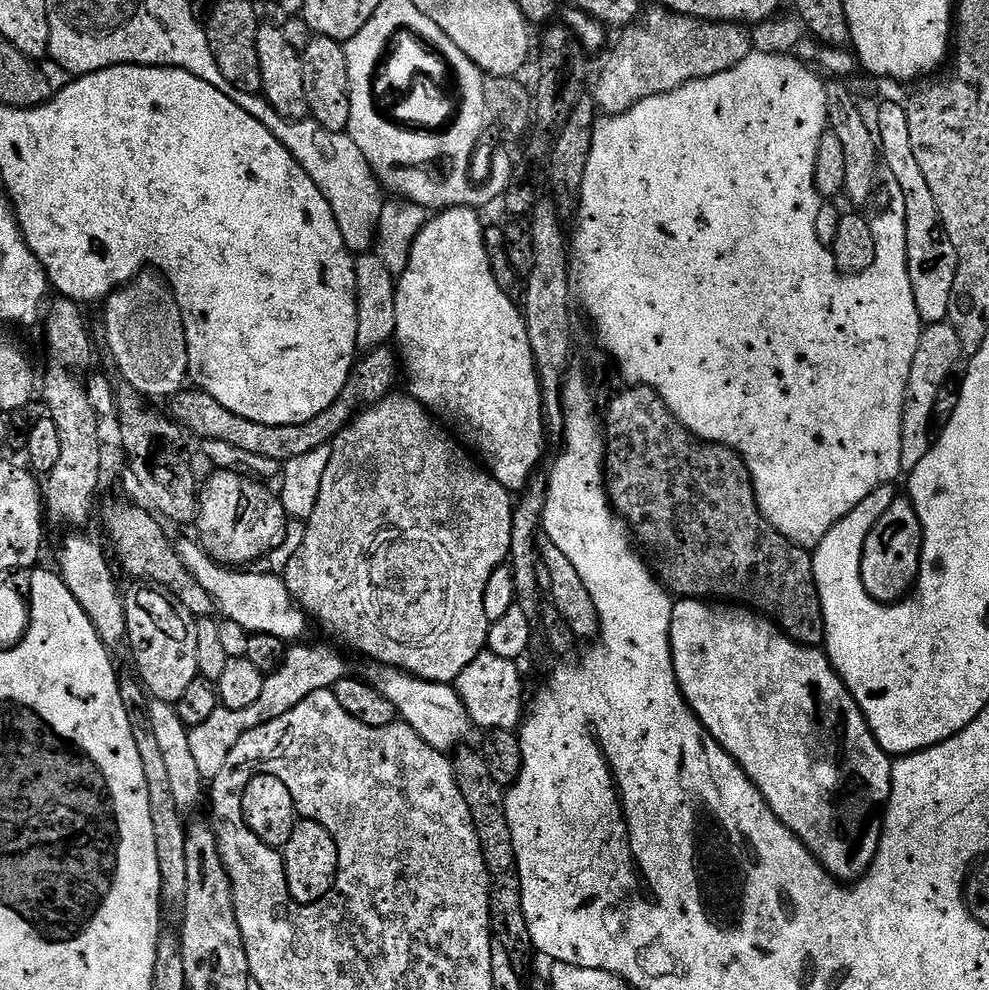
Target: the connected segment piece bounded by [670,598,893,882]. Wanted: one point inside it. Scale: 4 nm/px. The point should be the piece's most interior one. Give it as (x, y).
(778, 707)

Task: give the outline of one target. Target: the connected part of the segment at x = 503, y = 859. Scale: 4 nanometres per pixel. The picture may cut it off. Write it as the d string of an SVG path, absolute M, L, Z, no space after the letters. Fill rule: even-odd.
M468 746L455 749L451 757L452 769L458 782L458 790L462 790L462 798L466 798L466 810L470 810L470 818L474 826L474 834L478 838L478 846L482 850L482 858L486 862L486 874L490 878L490 926L495 943L510 954L517 970L524 968L524 955L533 951L530 938L530 926L526 926L526 914L522 910L522 890L520 875L516 869L516 851L514 838L510 834L510 826L504 809L505 789L494 782L490 770L486 770L484 757L479 751L471 752Z

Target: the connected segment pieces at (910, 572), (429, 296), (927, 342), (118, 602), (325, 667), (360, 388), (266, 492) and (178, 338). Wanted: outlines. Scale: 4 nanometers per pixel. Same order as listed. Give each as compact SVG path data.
M889 499L884 505L882 516L866 534L860 554L860 581L869 596L881 602L896 602L909 595L910 589L915 585L916 576L920 573L920 547L923 541L924 529L920 526L920 515L916 513L915 503L911 499Z
M472 206L467 208L445 208L437 211L435 215L433 215L436 217L434 217L433 220L431 217L431 219L425 223L424 227L420 229L419 234L414 238L412 249L408 254L408 264L404 267L403 272L399 273L398 279L396 280L396 334L394 340L395 343L400 343L398 352L402 357L403 371L404 368L408 371L409 389L407 388L407 391L410 393L412 399L419 402L422 407L428 409L429 413L431 413L437 421L447 425L447 427L451 429L473 453L475 453L479 463L483 465L487 471L492 473L492 477L494 477L503 488L509 490L522 490L527 487L528 481L534 474L532 471L539 466L540 459L544 456L544 424L546 425L546 418L543 414L540 384L536 377L533 354L530 350L530 338L526 334L524 313L518 307L517 301L515 304L515 302L512 301L514 300L513 297L504 293L498 288L497 283L494 282L494 276L491 274L490 262L487 260L486 246L484 245L485 225L483 223L480 224L480 216L476 212L479 211Z
M929 324L921 331L917 349L914 350L914 360L910 366L910 374L906 382L904 401L901 404L900 422L900 471L904 474L915 473L922 458L926 458L934 440L928 437L928 427L932 424L932 411L936 408L936 395L944 384L944 379L952 372L952 367L960 360L962 349L958 334L951 324Z
M72 534L72 537L60 548L60 565L58 571L60 577L66 582L70 594L78 598L78 606L86 610L94 630L99 634L100 641L110 650L124 648L128 638L126 626L126 610L122 588L116 585L116 576L104 557L104 552L92 540L80 536L84 534Z
M297 643L285 651L278 669L265 675L262 695L251 706L246 706L246 710L230 710L221 706L214 710L214 714L210 714L210 718L206 718L206 722L202 722L202 726L189 731L190 751L194 753L198 774L202 774L206 782L211 782L218 770L230 763L234 746L238 746L242 734L250 734L250 730L274 718L282 718L282 714L294 710L294 706L298 706L298 702L310 694L331 688L333 684L345 679L344 664L334 653L324 648L311 648L304 643Z
M381 346L361 355L353 367L342 394L338 394L336 401L326 410L322 410L322 414L318 414L306 422L287 424L286 426L266 426L262 422L254 422L250 418L242 418L238 414L226 410L226 406L222 406L222 402L210 398L210 394L206 394L202 390L181 391L174 400L176 403L174 416L189 433L192 431L194 435L201 436L201 441L226 442L238 450L246 450L246 454L258 454L262 458L281 462L298 458L318 447L331 445L337 434L348 425L357 412L363 412L371 404L377 404L379 400L383 400L395 389L392 387L396 384L398 356L393 349L393 353L390 349L391 347Z
M216 470L208 481L203 481L199 489L200 536L198 543L217 564L221 566L252 566L255 560L263 561L269 552L273 552L284 541L284 532L290 523L290 517L283 510L279 495L272 492L259 479L236 470Z
M144 270L128 284L123 284L108 297L104 308L104 336L112 351L112 360L121 372L123 383L129 384L144 398L175 397L188 380L188 351L182 322L182 310L172 293L172 287L156 270Z

